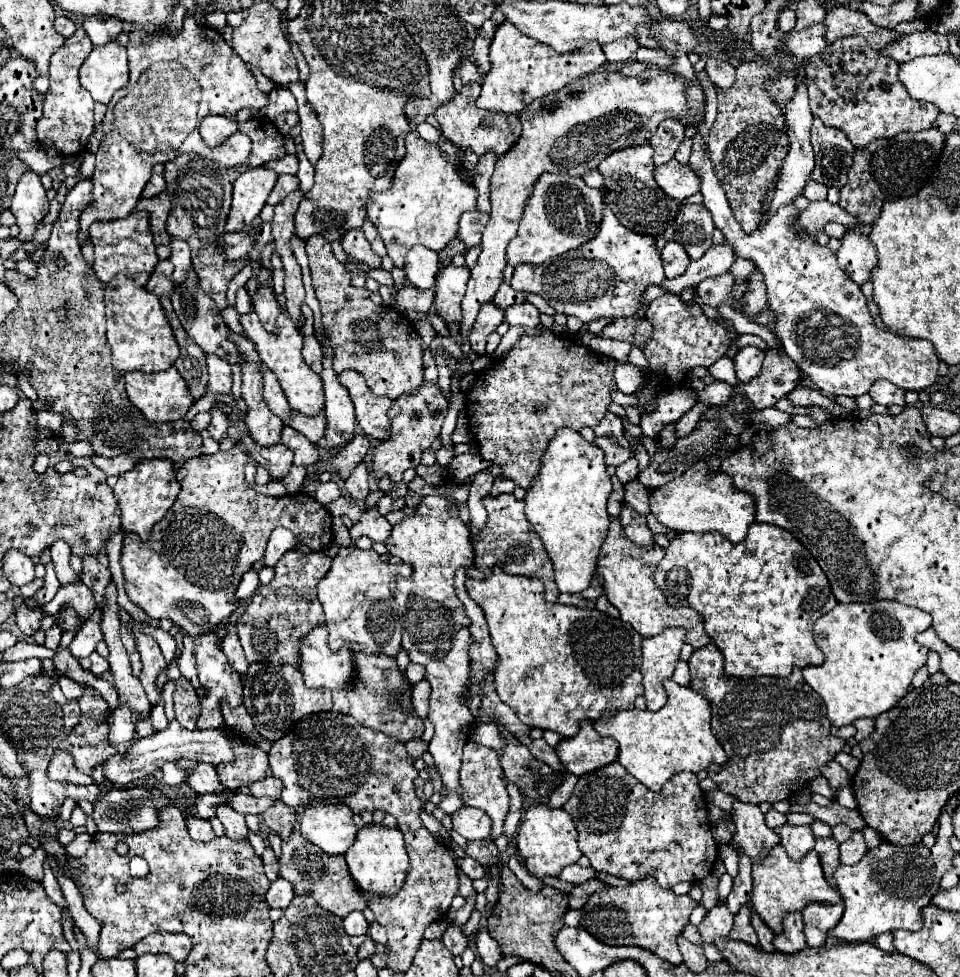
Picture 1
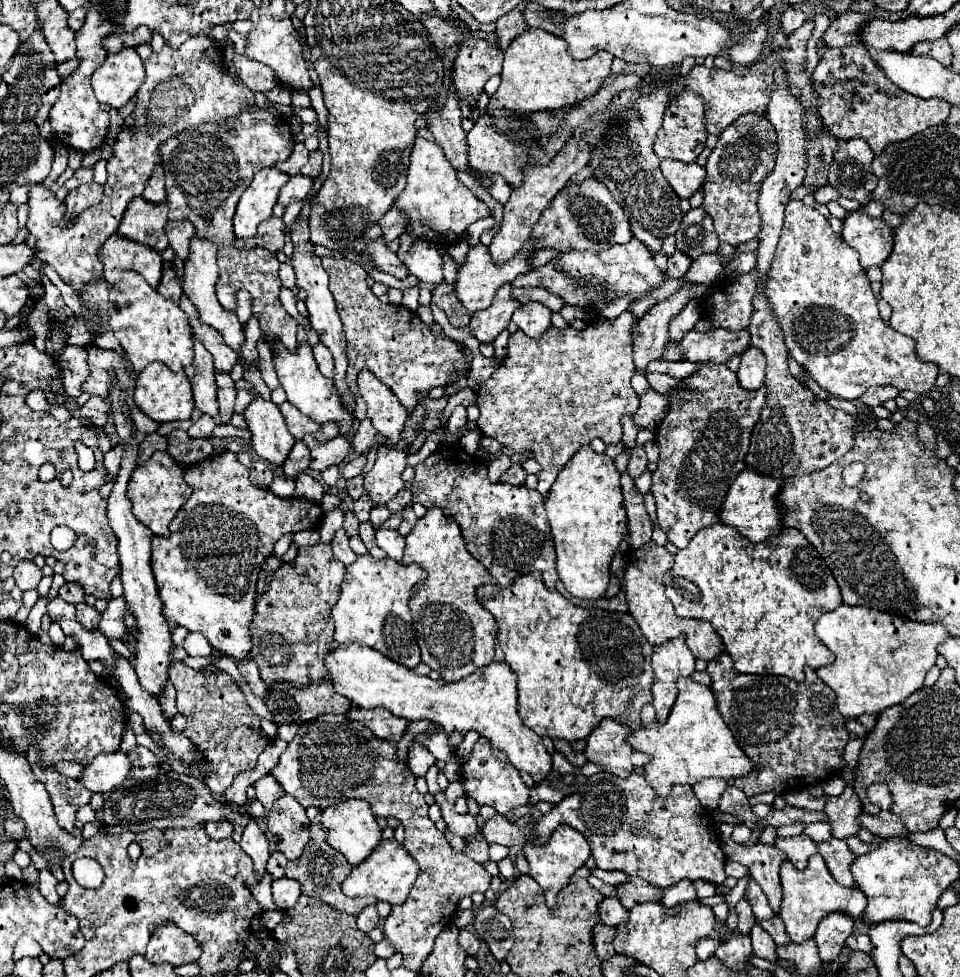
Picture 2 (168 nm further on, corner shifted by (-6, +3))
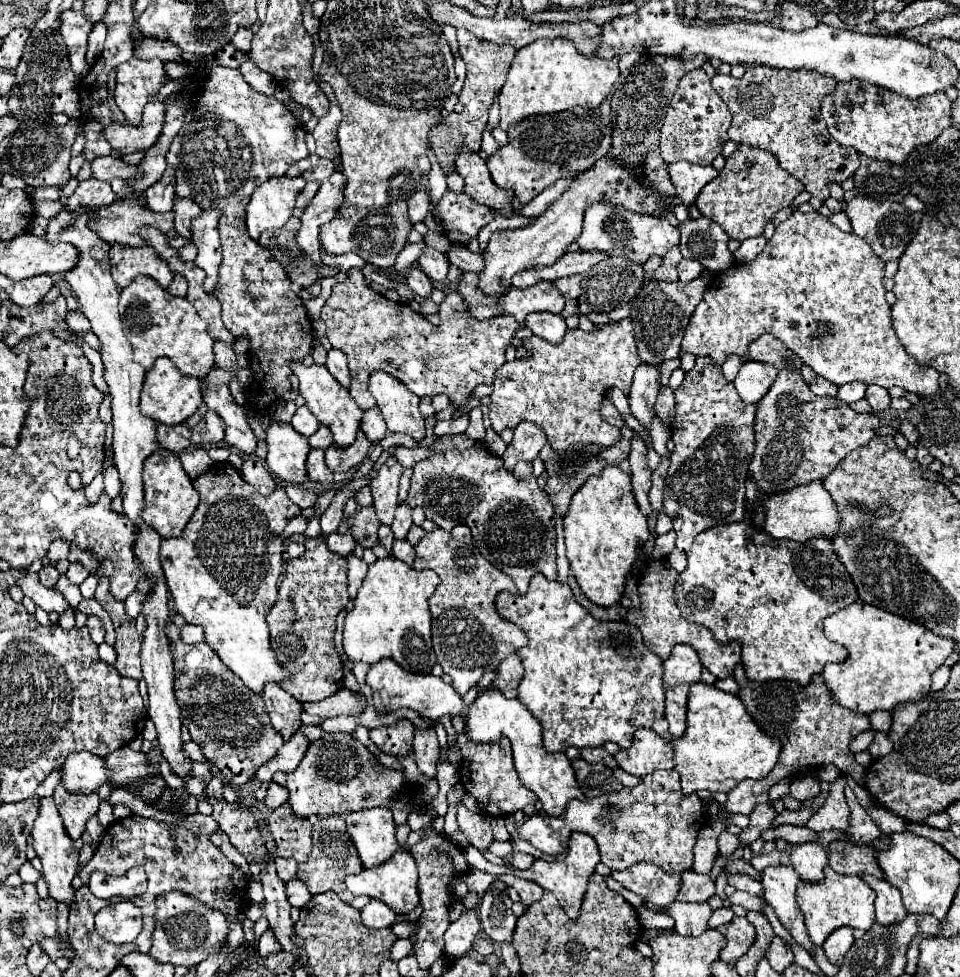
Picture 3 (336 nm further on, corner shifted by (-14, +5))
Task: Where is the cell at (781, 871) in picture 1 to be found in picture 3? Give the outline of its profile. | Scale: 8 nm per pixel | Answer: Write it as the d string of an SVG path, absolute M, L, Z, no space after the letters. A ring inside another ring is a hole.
M830 865L824 867L822 881L816 883L800 881L796 889L796 901L804 913L806 929L814 945L822 945L834 929L844 925L868 931L874 925L874 899L876 899L874 889L870 889L870 885L862 881L862 877L840 875Z

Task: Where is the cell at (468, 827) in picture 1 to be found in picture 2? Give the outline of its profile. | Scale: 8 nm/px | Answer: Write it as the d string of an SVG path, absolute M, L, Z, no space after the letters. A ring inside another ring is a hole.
M638 769L628 779L612 773L588 777L582 791L566 797L552 807L532 829L518 829L502 815L486 821L482 835L488 843L506 847L514 845L544 845L558 825L570 825L580 831L590 843L596 865L606 871L622 871L630 877L642 877L656 887L672 887L682 879L704 879L722 885L726 879L726 857L720 847L716 825L710 813L700 805L690 785L676 785L668 797L660 797L650 789L644 773Z

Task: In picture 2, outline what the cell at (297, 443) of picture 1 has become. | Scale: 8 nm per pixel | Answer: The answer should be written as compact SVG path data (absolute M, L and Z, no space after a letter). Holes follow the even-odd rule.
M306 435L302 441L308 445L308 449L312 453L310 469L314 469L314 471L324 471L330 465L340 465L346 461L346 457L350 453L350 441L348 441L348 437L342 437L342 435L326 441L326 443L318 443L312 435Z

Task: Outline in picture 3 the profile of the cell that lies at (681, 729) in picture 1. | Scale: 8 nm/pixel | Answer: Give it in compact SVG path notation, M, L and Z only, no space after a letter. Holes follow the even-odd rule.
M702 681L690 685L686 731L682 737L674 737L670 745L674 749L674 771L680 773L684 795L700 789L728 793L742 779L764 779L780 755L780 743L762 733L756 723L750 721L738 695Z

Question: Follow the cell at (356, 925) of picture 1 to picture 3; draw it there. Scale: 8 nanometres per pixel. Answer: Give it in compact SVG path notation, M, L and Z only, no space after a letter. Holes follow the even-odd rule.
M372 899L364 909L362 909L362 923L366 927L372 929L382 929L382 927L390 927L396 923L396 913L386 907L386 903Z

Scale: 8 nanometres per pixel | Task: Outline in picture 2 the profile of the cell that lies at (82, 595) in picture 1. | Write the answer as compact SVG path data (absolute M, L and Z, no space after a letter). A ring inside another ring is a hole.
M78 603L76 605L76 617L84 629L98 629L100 613L94 607L88 607L86 603Z

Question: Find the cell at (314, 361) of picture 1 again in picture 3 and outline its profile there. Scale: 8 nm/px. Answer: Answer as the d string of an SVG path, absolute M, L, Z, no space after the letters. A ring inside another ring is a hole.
M330 349L330 351L328 351L326 367L328 367L328 371L334 375L334 379L336 379L340 385L344 385L344 387L350 385L346 355L344 355L340 349Z

